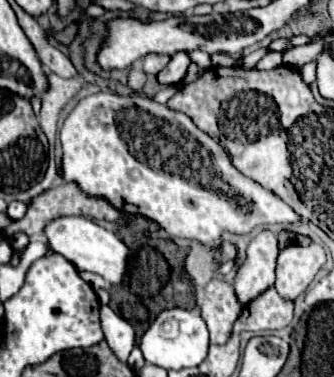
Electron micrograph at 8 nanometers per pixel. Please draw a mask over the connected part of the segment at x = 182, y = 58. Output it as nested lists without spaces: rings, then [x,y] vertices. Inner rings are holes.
[[[181,51],[181,53],[175,53],[175,55],[171,57],[169,65],[167,65],[163,71],[159,71],[157,81],[159,81],[161,85],[169,85],[169,83],[177,85],[177,83],[181,83],[181,79],[185,77],[185,71],[187,71],[187,67],[189,67],[189,63],[191,63],[191,59],[189,59],[187,53],[183,53],[183,51]]]

